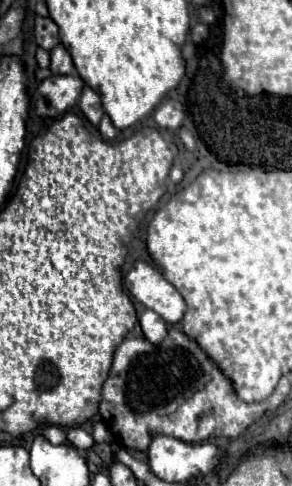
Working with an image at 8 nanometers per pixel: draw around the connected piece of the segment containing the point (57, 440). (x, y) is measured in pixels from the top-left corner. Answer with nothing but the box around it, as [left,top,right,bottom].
[42,427,66,445]

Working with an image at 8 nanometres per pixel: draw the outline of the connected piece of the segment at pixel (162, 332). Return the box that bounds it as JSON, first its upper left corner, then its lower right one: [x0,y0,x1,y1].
[140,309,168,343]

